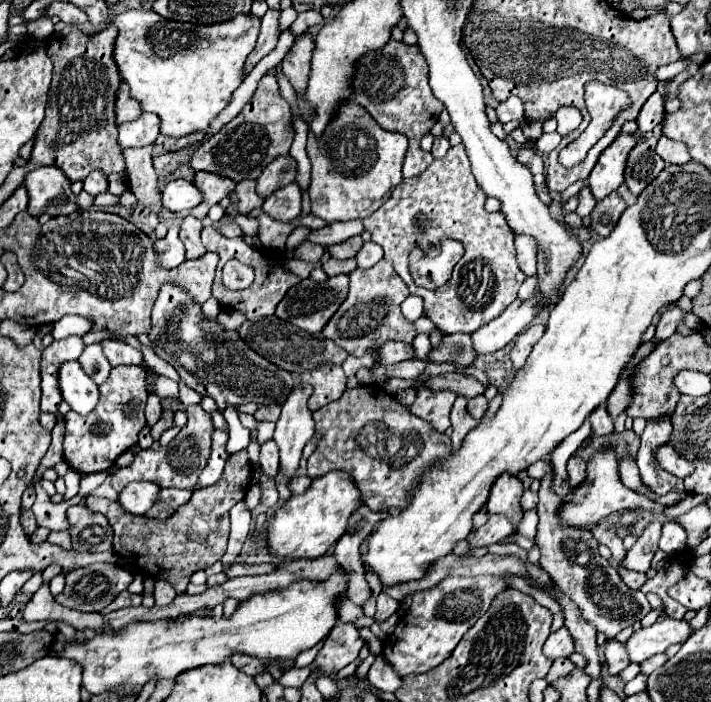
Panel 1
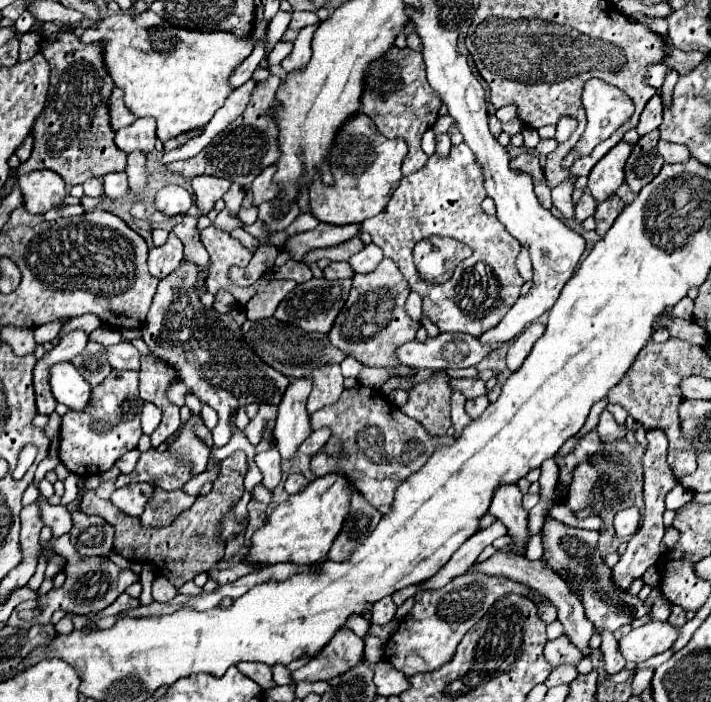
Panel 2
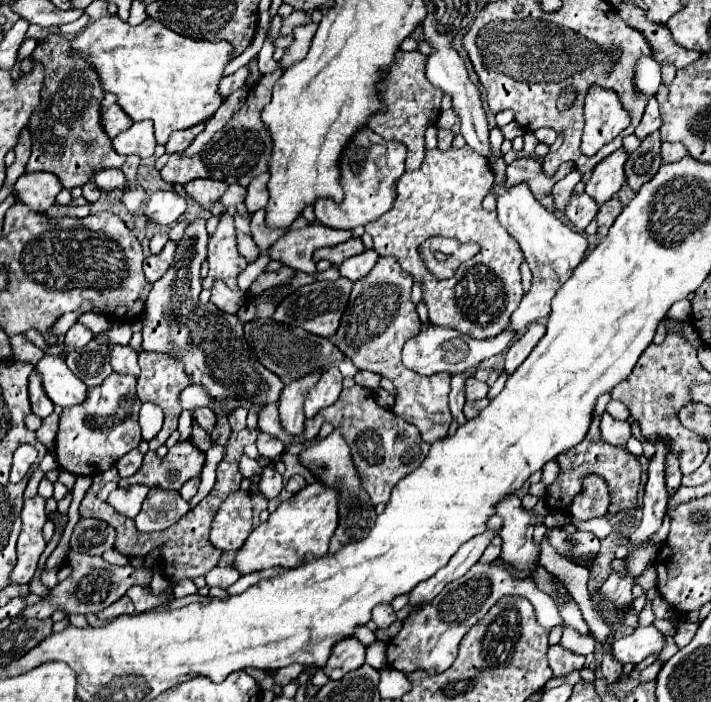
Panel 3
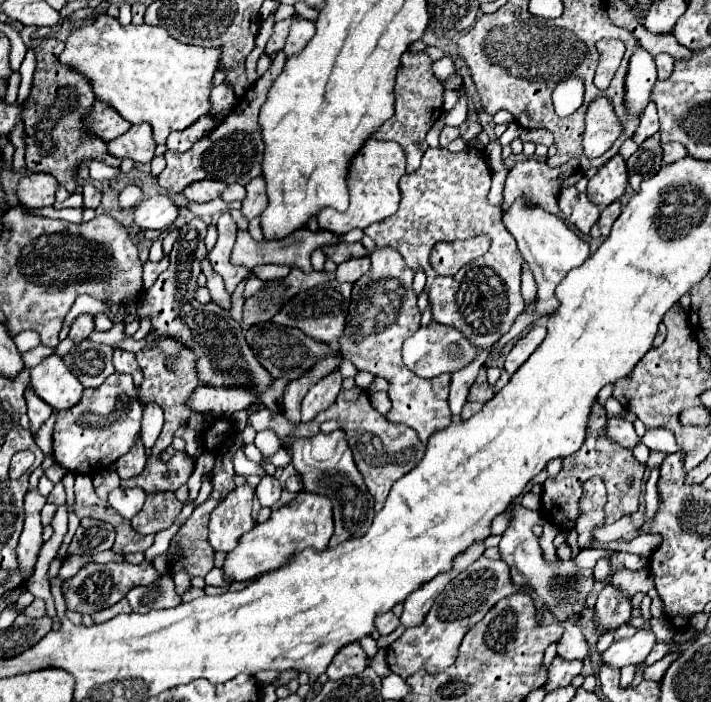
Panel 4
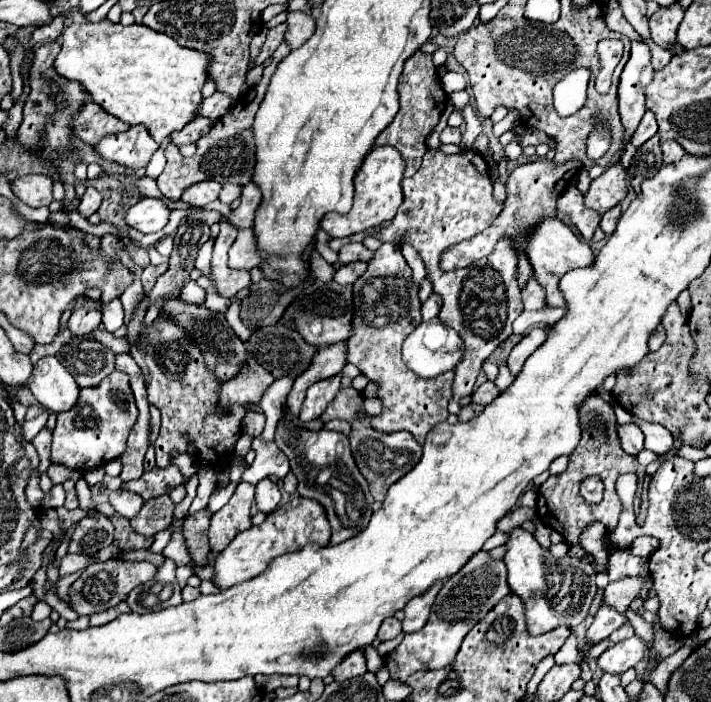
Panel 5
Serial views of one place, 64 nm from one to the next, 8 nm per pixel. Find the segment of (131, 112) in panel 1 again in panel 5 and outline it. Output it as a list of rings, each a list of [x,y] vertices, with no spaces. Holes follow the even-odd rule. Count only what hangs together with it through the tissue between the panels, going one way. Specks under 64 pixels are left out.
[[[88,100],[78,110],[78,114],[72,116],[70,128],[74,130],[76,138],[94,146],[96,142],[100,142],[100,138],[124,132],[130,126],[126,122],[120,122],[118,118],[112,118],[110,114],[104,114],[104,110],[100,110],[100,106],[96,106],[94,102]]]

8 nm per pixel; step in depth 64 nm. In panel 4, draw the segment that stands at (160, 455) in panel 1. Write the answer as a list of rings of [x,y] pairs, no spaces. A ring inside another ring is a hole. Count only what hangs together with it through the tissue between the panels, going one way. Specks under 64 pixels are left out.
[[[176,452],[168,462],[162,462],[160,458],[150,456],[144,472],[136,478],[122,480],[122,486],[124,488],[142,488],[146,494],[168,492],[168,490],[174,492],[176,488],[186,484],[186,480],[194,472],[194,464],[196,464],[194,458],[190,458],[188,454],[182,454],[182,452]]]

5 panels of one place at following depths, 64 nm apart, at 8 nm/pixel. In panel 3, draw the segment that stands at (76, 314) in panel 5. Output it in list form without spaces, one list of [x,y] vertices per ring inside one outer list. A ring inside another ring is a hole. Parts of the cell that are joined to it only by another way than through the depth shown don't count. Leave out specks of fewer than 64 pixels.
[[[74,324],[68,332],[66,332],[66,348],[68,348],[68,352],[72,352],[72,350],[76,350],[76,348],[82,348],[88,340],[92,340],[94,338],[94,334],[86,328],[86,326],[82,326],[82,324]]]

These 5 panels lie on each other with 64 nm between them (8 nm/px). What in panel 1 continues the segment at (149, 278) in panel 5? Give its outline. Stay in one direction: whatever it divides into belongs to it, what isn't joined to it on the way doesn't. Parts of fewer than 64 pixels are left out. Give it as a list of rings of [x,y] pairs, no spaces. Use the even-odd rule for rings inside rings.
[[[170,226],[168,236],[154,242],[154,250],[158,254],[158,268],[172,270],[180,266],[184,262],[184,244],[178,238],[178,226]]]

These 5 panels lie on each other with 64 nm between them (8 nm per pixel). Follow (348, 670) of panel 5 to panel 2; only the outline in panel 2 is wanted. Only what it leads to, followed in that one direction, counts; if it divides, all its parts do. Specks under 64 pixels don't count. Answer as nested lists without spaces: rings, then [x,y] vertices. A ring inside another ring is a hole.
[[[340,630],[336,638],[326,646],[324,654],[320,658],[312,658],[308,664],[304,664],[300,670],[292,672],[292,678],[296,682],[308,680],[332,680],[350,668],[354,668],[364,656],[364,640],[358,638],[352,630]]]

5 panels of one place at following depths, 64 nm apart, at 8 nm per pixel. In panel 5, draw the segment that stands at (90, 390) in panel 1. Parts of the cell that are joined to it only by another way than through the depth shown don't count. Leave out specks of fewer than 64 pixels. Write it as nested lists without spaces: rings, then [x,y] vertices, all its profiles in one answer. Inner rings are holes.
[[[44,356],[36,362],[28,388],[36,400],[52,412],[70,410],[78,400],[78,384],[68,370],[56,360],[56,356]]]

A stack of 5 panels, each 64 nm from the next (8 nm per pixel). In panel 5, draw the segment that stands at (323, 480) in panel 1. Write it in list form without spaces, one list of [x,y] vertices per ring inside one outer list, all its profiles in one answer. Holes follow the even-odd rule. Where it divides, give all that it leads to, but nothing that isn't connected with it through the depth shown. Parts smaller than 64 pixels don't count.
[[[296,498],[292,504],[282,506],[282,508],[274,510],[272,514],[268,514],[260,526],[250,526],[248,530],[240,532],[228,544],[228,548],[224,548],[218,554],[218,558],[214,562],[212,582],[220,590],[230,588],[238,582],[246,582],[246,580],[258,576],[268,566],[268,562],[272,562],[272,558],[288,554],[288,552],[296,552],[310,542],[320,544],[320,546],[328,544],[330,542],[330,526],[328,526],[324,508],[318,502],[310,502],[306,498]]]

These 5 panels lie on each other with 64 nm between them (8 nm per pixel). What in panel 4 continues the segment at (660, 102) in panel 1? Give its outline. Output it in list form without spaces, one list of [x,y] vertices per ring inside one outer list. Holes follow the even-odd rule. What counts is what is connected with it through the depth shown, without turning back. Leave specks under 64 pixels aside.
[[[650,102],[648,106],[646,106],[646,110],[644,110],[644,114],[640,116],[640,126],[638,126],[638,130],[634,132],[634,136],[632,136],[632,140],[636,142],[636,144],[642,144],[644,140],[648,140],[652,134],[656,134],[658,132],[658,114],[656,114],[656,106]]]

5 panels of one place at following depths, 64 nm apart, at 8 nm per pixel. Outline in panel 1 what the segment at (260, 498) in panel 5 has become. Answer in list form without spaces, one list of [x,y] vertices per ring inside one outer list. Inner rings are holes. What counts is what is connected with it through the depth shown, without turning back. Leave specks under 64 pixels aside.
[[[268,440],[266,444],[262,444],[260,450],[260,470],[268,476],[268,478],[276,478],[278,470],[280,470],[280,460],[278,460],[278,446],[274,440]]]

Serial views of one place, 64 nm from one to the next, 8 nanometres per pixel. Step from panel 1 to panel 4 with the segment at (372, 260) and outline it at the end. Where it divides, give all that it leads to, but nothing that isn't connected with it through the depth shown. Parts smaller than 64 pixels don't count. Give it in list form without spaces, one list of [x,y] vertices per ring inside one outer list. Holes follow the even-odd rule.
[[[352,258],[348,262],[342,262],[336,268],[336,280],[338,282],[356,282],[368,270],[370,270],[370,258]]]

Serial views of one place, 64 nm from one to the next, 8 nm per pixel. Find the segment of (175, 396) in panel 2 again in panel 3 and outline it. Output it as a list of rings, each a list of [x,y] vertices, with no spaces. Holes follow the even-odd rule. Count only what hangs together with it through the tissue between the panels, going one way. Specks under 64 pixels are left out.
[[[188,386],[188,390],[184,390],[184,394],[180,396],[180,404],[184,410],[194,410],[194,408],[210,408],[212,412],[216,412],[216,408],[212,408],[212,398],[208,394],[208,390],[204,390],[202,386]]]

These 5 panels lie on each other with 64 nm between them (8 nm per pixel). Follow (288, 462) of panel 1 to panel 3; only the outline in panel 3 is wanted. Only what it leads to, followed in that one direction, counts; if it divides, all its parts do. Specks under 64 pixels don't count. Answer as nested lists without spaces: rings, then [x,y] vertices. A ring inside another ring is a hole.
[[[320,370],[300,378],[300,380],[292,380],[284,386],[282,394],[280,394],[280,402],[278,402],[278,410],[280,410],[280,420],[282,420],[282,428],[292,434],[292,436],[298,436],[302,434],[302,428],[304,428],[304,398],[308,394],[308,390],[318,382],[320,378]]]

